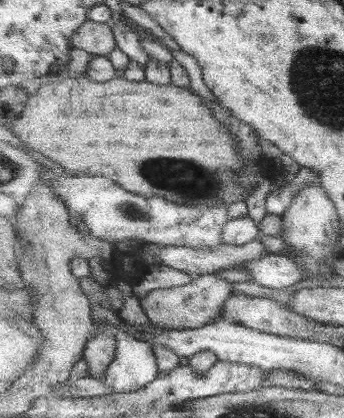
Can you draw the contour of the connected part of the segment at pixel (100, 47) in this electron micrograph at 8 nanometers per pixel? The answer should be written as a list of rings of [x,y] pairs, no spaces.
[[[91,19],[77,31],[74,44],[76,48],[82,48],[100,57],[110,57],[111,52],[119,48],[112,24],[95,22]]]

